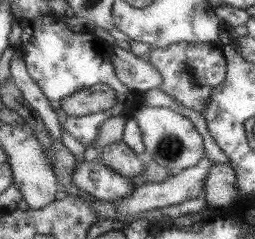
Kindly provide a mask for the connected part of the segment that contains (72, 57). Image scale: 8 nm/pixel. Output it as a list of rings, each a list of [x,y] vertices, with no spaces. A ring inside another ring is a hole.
[[[38,16],[32,19],[22,19],[18,23],[22,27],[18,50],[23,55],[25,69],[31,79],[38,85],[43,95],[48,99],[54,112],[57,114],[59,125],[68,134],[72,135],[84,147],[95,141],[99,125],[110,116],[127,115],[134,107],[141,104],[140,96],[134,90],[128,90],[114,74],[110,58],[114,54],[113,46],[106,41],[95,37],[92,32],[75,32],[65,26],[65,23],[56,22],[49,17]],[[93,84],[107,84],[114,90],[114,104],[101,113],[91,114],[87,118],[68,116],[60,108],[60,100],[65,96]]]

